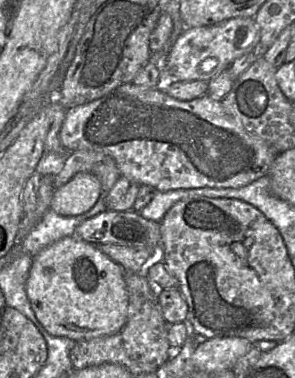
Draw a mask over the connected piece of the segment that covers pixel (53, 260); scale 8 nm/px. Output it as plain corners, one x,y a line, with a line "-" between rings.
76,236
65,237
33,256
26,282
26,294
37,320
53,336
76,342
114,335
126,324
128,293
124,270
92,244

